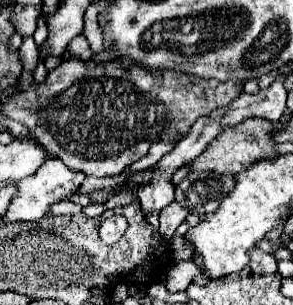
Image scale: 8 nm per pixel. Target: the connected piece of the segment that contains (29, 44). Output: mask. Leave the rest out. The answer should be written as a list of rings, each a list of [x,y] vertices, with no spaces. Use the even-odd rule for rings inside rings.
[[[23,37],[23,45],[21,45],[21,51],[19,51],[19,59],[23,63],[23,67],[27,71],[35,71],[37,63],[39,63],[39,47],[35,45],[33,37]]]

